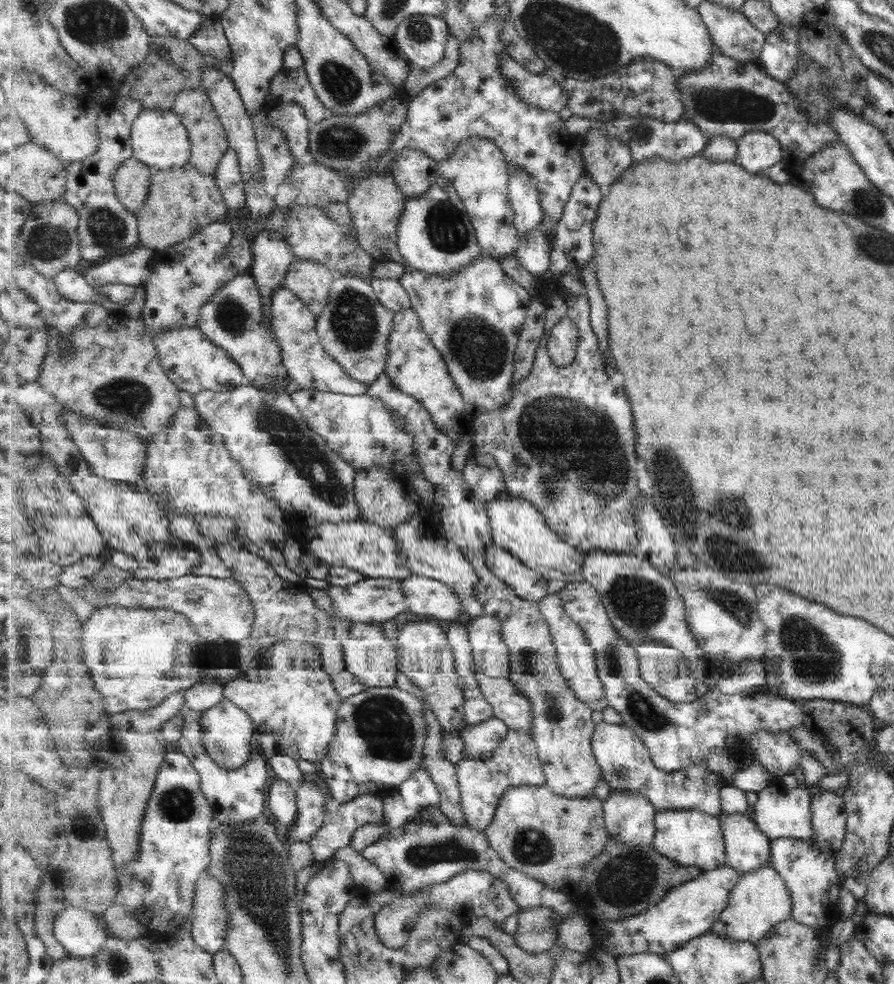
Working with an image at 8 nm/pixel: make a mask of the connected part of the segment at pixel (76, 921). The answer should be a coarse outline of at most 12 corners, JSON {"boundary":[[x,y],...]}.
{"boundary":[[68,905],[53,935],[69,956],[91,958],[111,936],[90,910]]}

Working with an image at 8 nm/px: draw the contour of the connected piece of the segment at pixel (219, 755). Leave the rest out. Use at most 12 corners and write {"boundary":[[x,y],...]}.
{"boundary":[[224,699],[201,713],[209,757],[239,769],[253,756],[257,730]]}

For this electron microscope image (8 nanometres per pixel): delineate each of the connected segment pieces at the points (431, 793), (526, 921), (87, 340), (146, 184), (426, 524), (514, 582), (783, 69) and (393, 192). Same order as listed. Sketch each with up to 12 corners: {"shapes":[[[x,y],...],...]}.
{"shapes":[[[427,763],[384,799],[389,828],[413,822],[440,804]],[[552,908],[521,910],[513,939],[529,953],[558,945],[562,916]],[[111,312],[62,346],[36,382],[104,427],[148,441],[180,387],[142,318]],[[132,157],[113,177],[118,198],[135,216],[154,171]],[[418,512],[389,530],[414,574],[452,586],[483,615],[477,571],[441,522]],[[495,542],[486,559],[517,596],[539,603],[548,578]],[[781,23],[767,35],[757,63],[787,81],[800,55],[797,29]],[[411,97],[310,126],[310,153],[353,182],[360,245],[379,263],[408,260],[398,234],[409,197],[391,150]]]}

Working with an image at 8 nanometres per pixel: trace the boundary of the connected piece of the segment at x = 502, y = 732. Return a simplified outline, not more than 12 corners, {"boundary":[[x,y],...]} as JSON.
{"boundary":[[494,716],[460,732],[464,759],[493,757],[511,727]]}

